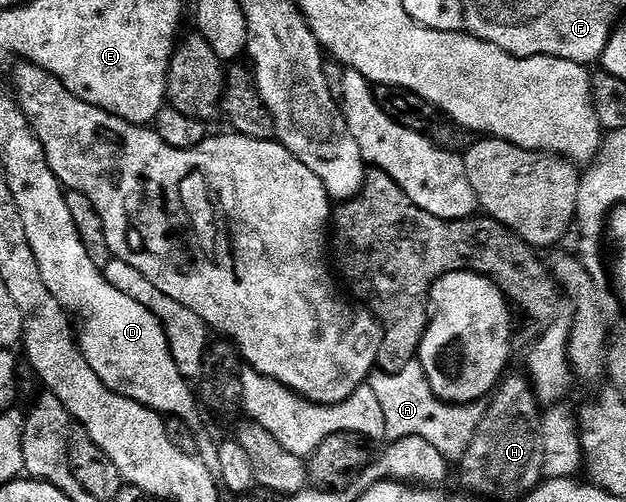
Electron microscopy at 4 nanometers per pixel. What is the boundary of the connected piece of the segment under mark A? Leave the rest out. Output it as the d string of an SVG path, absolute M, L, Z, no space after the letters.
M417 361L409 363L395 375L371 374L368 386L372 393L376 393L376 401L380 403L387 440L416 437L421 443L428 444L433 451L440 452L448 461L461 459L482 421L484 407L481 402L459 405L437 399L422 371L422 364Z

